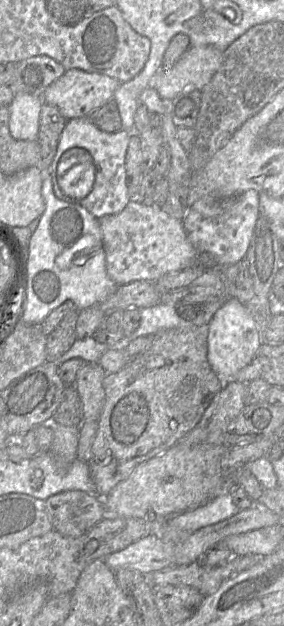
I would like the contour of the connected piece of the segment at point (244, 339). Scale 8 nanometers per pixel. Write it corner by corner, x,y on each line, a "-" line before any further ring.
237,298
227,299
207,326
207,358
215,373
225,382
235,380
238,372
254,360
261,345
262,336
255,320

